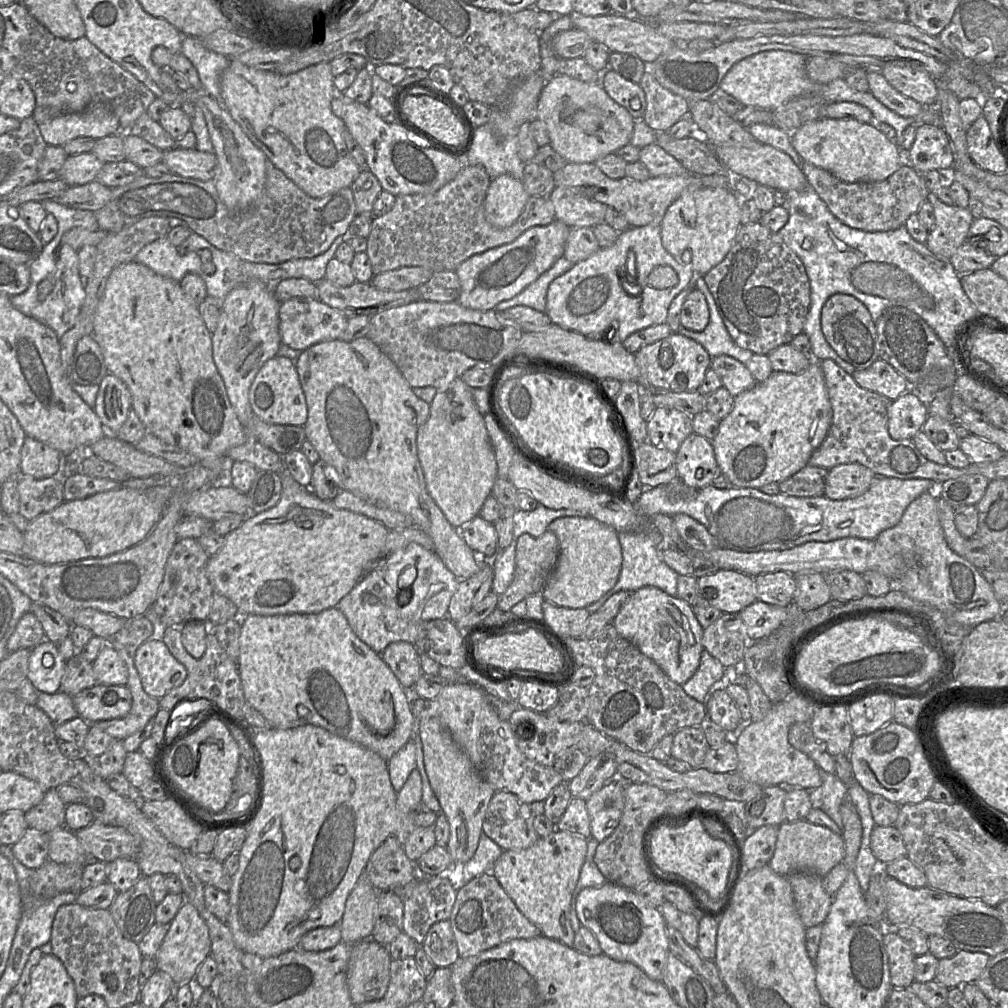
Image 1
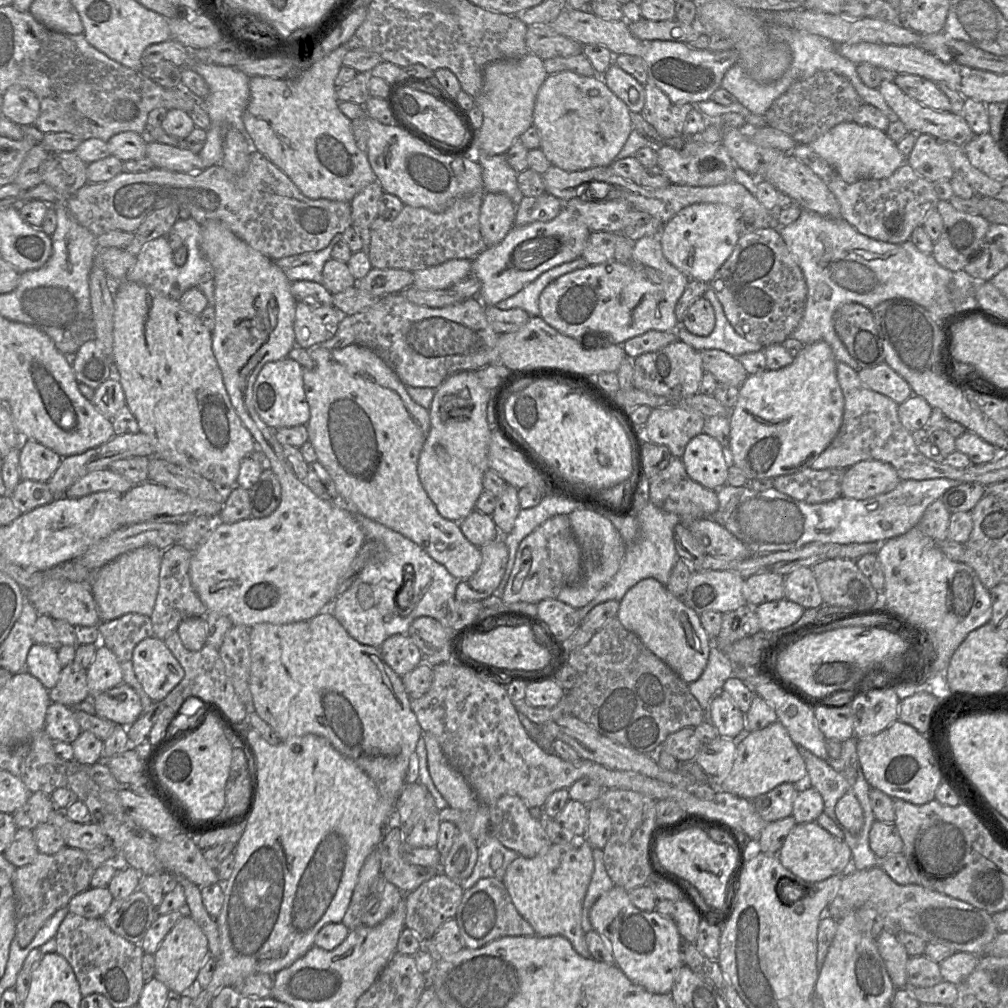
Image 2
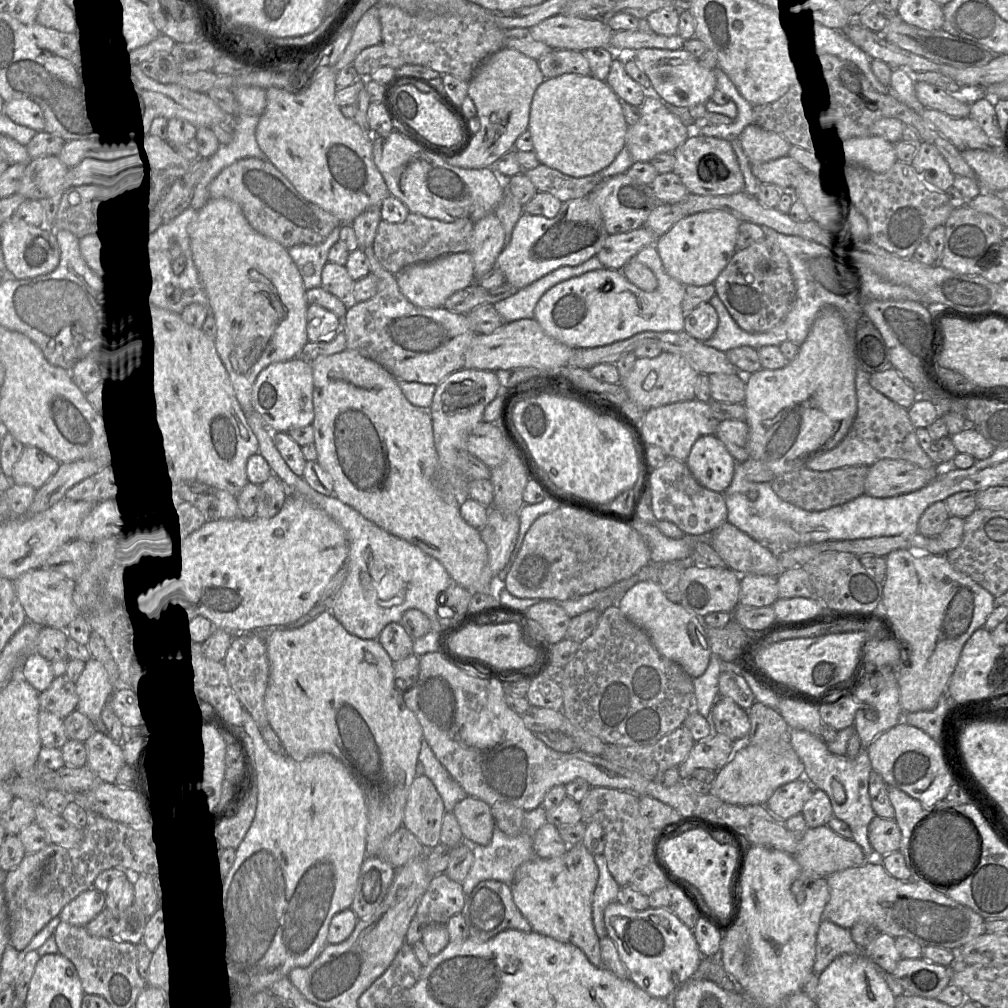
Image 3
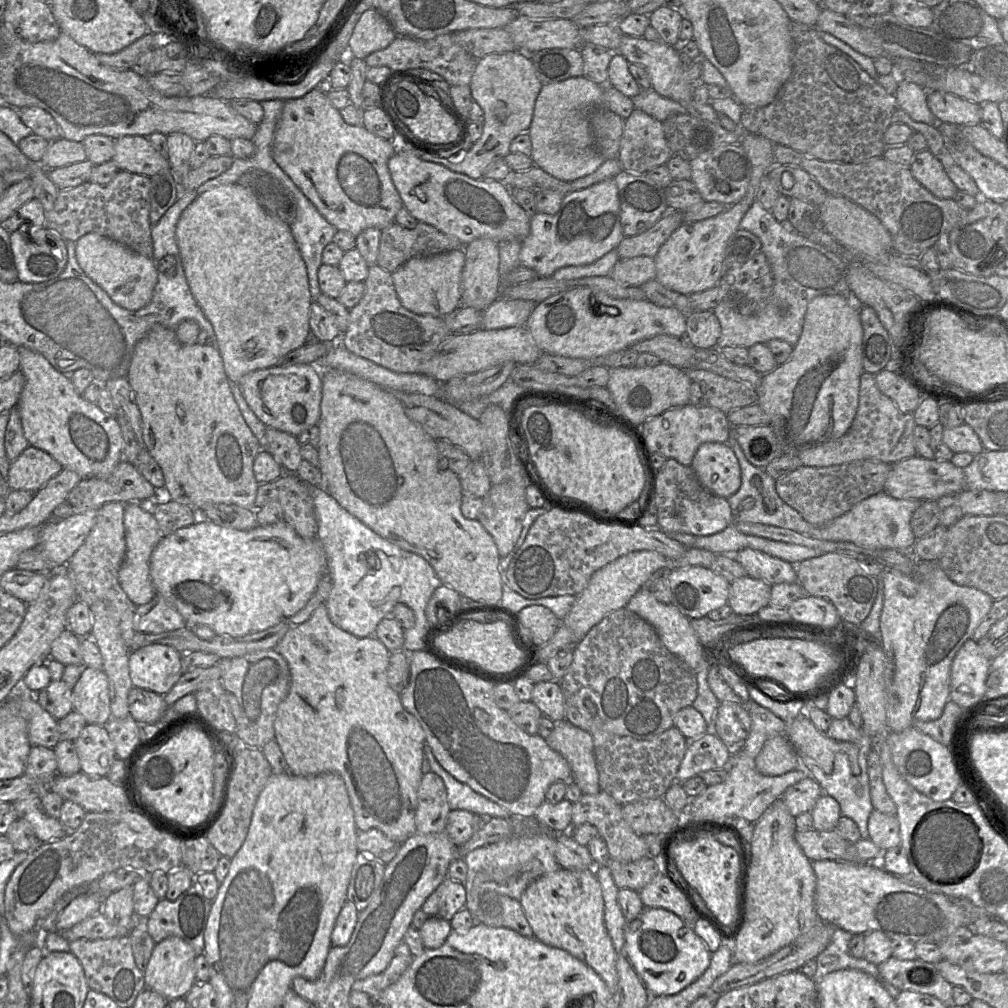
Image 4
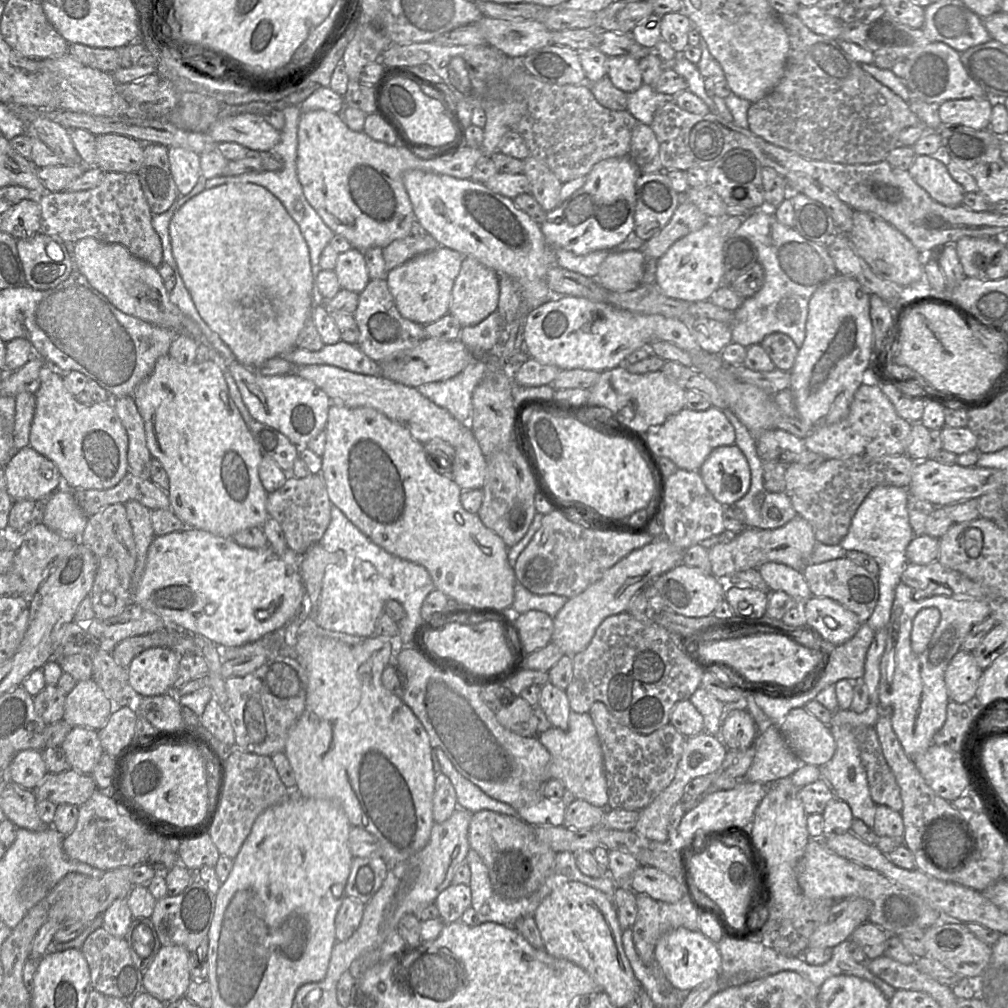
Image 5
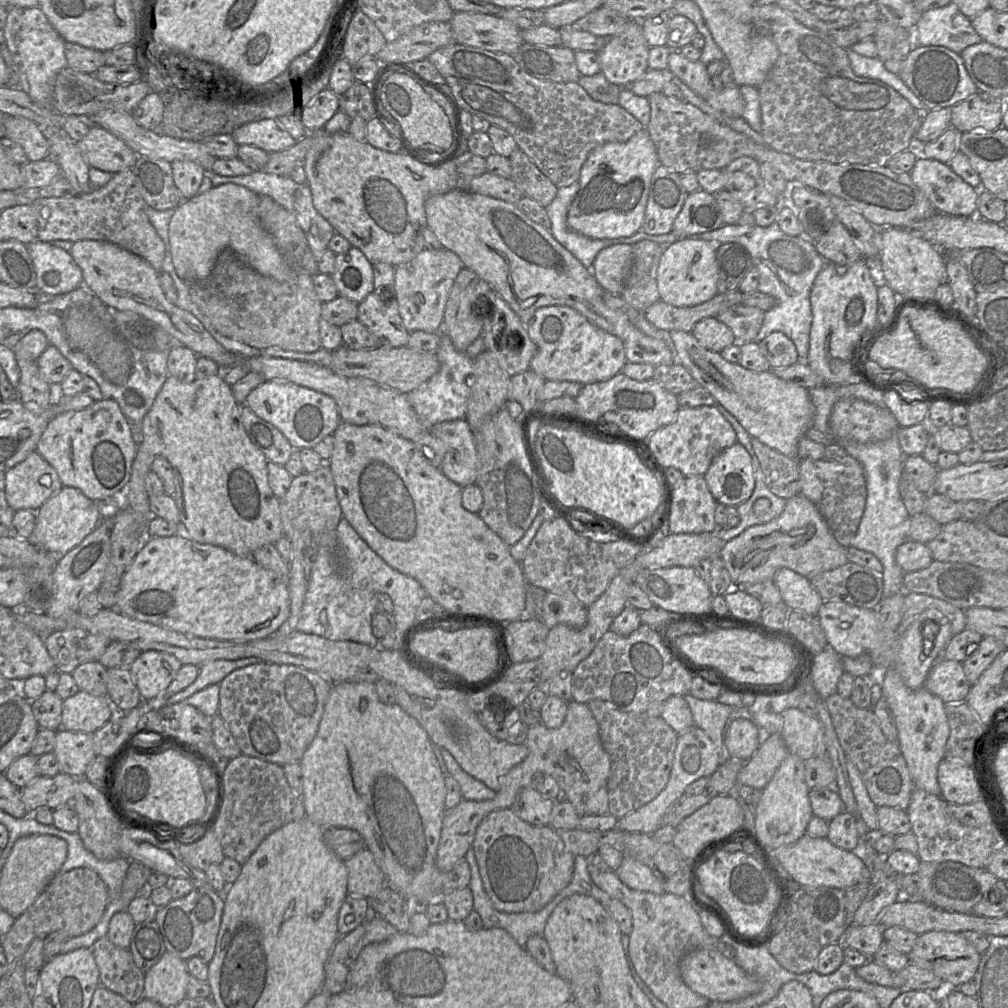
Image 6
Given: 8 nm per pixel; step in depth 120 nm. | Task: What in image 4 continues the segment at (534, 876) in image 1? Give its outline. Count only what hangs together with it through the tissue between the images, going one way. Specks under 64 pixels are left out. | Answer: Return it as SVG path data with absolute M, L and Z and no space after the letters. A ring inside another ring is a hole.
M561 868L545 874L527 887L519 901L533 929L534 938L546 945L563 949L589 965L617 996L618 953L605 926L602 888L594 868Z

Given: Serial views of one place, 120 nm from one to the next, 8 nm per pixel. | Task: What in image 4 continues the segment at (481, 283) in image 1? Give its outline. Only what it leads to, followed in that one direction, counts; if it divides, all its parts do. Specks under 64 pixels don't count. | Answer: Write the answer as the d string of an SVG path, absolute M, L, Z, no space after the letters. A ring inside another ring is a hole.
M607 179L565 195L554 215L533 215L530 233L521 242L519 263L534 270L541 278L552 277L562 267L593 263L615 249L624 237L618 189L613 179Z

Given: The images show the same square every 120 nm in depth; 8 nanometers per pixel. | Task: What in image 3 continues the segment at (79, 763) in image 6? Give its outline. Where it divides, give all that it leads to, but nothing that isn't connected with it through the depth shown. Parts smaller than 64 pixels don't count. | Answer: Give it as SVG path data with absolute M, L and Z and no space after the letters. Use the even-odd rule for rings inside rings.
M96 730L84 741L86 765L100 781L115 783L121 768L126 764L121 742L115 742L105 733Z

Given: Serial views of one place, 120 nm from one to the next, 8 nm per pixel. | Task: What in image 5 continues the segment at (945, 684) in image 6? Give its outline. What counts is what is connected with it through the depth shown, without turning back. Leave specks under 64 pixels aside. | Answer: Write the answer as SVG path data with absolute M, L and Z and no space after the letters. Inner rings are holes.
M961 650L951 659L944 675L950 701L971 701L979 687L983 670L978 666L972 652Z

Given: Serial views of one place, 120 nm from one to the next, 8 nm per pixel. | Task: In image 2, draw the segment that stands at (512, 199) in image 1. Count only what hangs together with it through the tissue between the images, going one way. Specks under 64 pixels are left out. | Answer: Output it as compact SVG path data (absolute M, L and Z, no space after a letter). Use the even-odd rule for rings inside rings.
M502 193L484 194L480 208L480 231L486 247L500 243L515 225L517 206Z

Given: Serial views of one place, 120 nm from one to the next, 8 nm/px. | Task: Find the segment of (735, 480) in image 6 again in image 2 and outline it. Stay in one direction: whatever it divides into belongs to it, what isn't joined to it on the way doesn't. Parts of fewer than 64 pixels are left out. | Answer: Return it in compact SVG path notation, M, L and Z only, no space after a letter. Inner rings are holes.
M701 433L686 445L681 460L689 477L710 490L727 483L730 460L727 451L713 437Z

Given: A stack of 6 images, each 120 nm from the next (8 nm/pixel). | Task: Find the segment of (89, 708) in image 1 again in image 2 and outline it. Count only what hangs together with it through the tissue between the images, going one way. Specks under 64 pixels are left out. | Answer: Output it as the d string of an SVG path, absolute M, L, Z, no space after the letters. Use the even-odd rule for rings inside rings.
M126 683L92 697L95 714L117 725L128 727L143 713L140 698Z

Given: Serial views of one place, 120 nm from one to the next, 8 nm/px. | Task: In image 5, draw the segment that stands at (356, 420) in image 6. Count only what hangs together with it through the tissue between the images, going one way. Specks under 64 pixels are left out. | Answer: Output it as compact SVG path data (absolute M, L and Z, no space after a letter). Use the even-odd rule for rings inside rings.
M312 364L295 366L292 372L312 381L332 400L345 407L371 407L405 427L413 438L426 443L433 439L443 440L453 447L460 445L468 424L454 418L446 409L423 396L417 388L410 387L383 376L351 372L337 366Z

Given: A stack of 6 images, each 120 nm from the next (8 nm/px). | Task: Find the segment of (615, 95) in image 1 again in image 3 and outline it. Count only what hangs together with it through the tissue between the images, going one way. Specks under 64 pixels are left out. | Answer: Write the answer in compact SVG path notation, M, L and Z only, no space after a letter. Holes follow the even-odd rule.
M615 56L606 83L618 96L620 101L640 107L645 98L645 89L633 80L625 70L624 57Z

